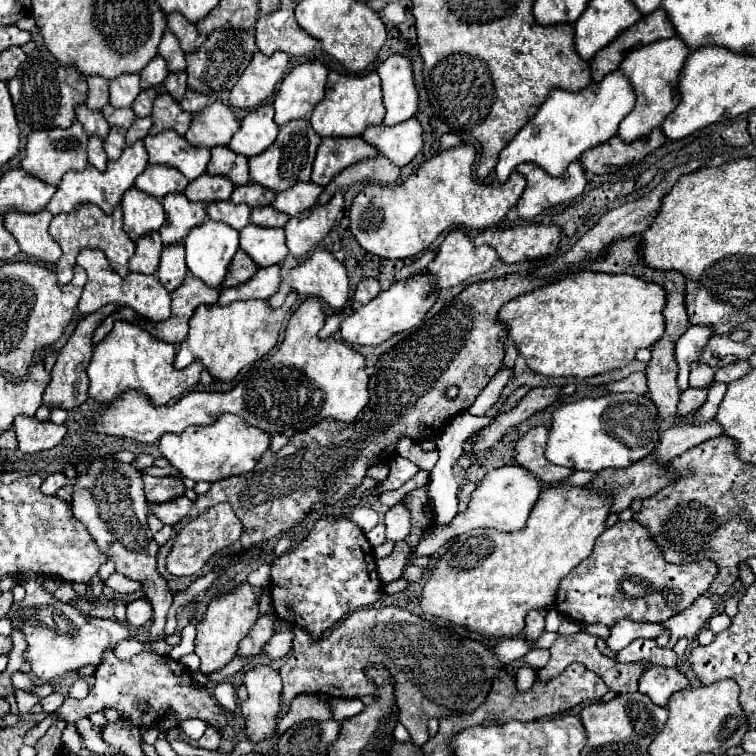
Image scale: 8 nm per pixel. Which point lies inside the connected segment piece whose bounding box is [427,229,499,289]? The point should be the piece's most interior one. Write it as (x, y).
(458, 259)

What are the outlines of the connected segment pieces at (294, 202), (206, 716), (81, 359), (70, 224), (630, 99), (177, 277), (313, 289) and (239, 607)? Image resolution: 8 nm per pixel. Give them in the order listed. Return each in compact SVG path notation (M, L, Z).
M311 181L297 183L291 189L279 193L271 207L281 213L287 213L289 217L295 217L295 215L311 209L317 203L317 197L321 195L321 191L323 191L323 187L313 185Z
M113 651L103 657L103 663L95 669L95 683L91 687L91 693L85 699L71 699L67 697L59 711L49 713L39 725L35 725L27 735L25 735L25 745L35 745L47 729L63 719L63 721L77 721L83 717L89 717L92 713L101 711L104 707L113 707L121 713L121 719L129 723L129 727L155 727L155 723L161 723L165 717L175 715L175 725L179 727L183 721L199 717L207 721L215 731L223 733L225 727L229 725L229 715L225 709L211 697L207 687L197 687L193 683L191 671L181 665L179 661L173 661L171 657L159 655L155 651L141 651L137 653L131 661L121 663L115 659Z
M105 305L103 309L83 317L77 325L77 329L73 331L71 339L67 341L67 345L61 349L59 357L57 357L57 363L51 371L51 383L47 385L45 389L45 395L43 395L43 405L49 407L49 409L73 409L73 407L79 407L85 399L87 399L87 387L89 387L89 377L87 377L87 367L89 367L89 361L91 361L91 355L93 355L93 343L91 343L91 337L93 337L93 331L99 327L99 323L111 315L113 311L117 311L119 305Z
M83 205L75 213L59 213L59 215L53 217L51 227L49 227L49 233L59 243L59 247L63 249L63 255L61 255L61 259L55 265L55 273L57 273L57 283L59 285L67 285L73 279L75 257L85 247L103 251L105 257L107 257L107 261L109 261L109 265L111 265L111 269L115 273L119 273L121 277L125 277L129 273L127 263L129 263L129 259L131 259L131 255L135 251L135 243L123 231L123 215L121 215L121 209L119 207L115 209L113 215L105 215L95 205Z
M621 71L609 73L601 83L591 83L579 93L553 89L547 101L539 107L537 115L511 139L511 143L499 155L495 173L499 183L521 163L535 163L551 177L561 177L569 163L577 161L587 149L599 147L617 135L619 123L631 113L635 105L635 93Z
M183 243L165 245L161 253L161 263L157 269L157 279L169 293L173 293L183 283L185 277L187 277L187 265L185 265Z
M317 249L317 251L313 251L311 257L305 259L299 267L295 267L295 269L291 269L291 271L287 271L287 273L283 275L279 291L269 299L269 307L271 307L271 309L279 309L279 307L283 305L285 297L287 297L291 291L295 291L295 293L301 295L301 297L319 297L319 299L325 301L331 309L339 311L339 309L345 307L345 303L347 303L347 299L349 299L349 279L347 279L347 271L345 271L343 263L339 263L339 261L333 257L333 253L329 253L329 251L319 251L319 249Z
M243 583L233 593L217 597L217 599L211 599L203 623L197 625L195 653L201 659L199 673L209 677L211 673L223 669L237 655L239 643L249 633L251 625L253 625L253 587L251 585Z

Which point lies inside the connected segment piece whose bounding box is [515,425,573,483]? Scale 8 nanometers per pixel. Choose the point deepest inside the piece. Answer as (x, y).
(530, 452)

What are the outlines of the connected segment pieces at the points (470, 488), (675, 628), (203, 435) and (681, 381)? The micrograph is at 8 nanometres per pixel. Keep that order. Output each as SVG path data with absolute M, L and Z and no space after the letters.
M465 483L459 491L459 513L467 511L467 505L469 505L469 499L471 499L471 493L475 491L475 483Z
M707 595L697 597L683 613L679 613L663 623L663 627L667 627L671 631L667 647L673 647L681 637L687 637L687 639L697 637L697 633L709 623L713 613L715 613L713 601Z
M221 415L215 421L215 425L187 427L181 435L165 433L159 439L159 451L183 477L193 481L215 483L227 477L253 471L259 457L267 451L269 441L271 441L269 433L247 425L241 417Z
M703 325L689 327L675 343L675 361L678 365L677 385L680 390L689 389L691 363L699 359L703 347L707 345L713 329Z

